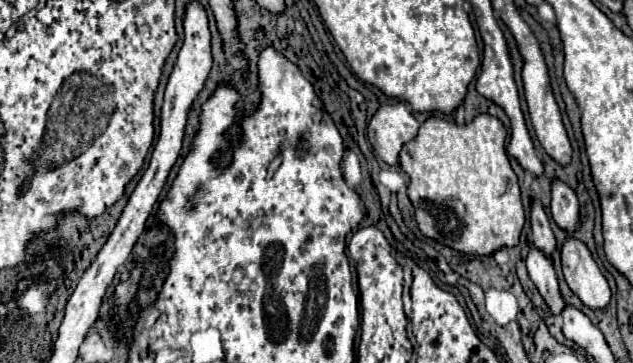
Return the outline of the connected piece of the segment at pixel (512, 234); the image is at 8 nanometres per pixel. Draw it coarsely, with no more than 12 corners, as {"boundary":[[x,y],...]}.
{"boundary":[[429,116],[401,148],[419,230],[489,256],[525,224],[505,126]]}

